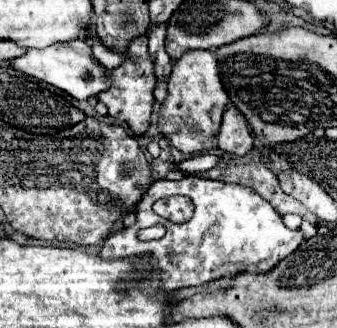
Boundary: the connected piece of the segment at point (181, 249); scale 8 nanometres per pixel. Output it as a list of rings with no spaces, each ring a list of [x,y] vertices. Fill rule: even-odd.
[[[186,175],[178,181],[154,181],[136,207],[136,223],[110,235],[104,241],[100,255],[102,259],[136,259],[148,255],[150,267],[160,271],[162,291],[170,293],[180,287],[206,285],[226,275],[236,275],[244,271],[270,273],[284,257],[292,255],[302,241],[302,231],[288,229],[282,217],[274,211],[274,207],[266,203],[254,189]],[[170,195],[188,195],[196,207],[194,217],[182,225],[166,223],[166,219],[160,219],[160,223],[166,227],[166,235],[160,241],[152,243],[140,241],[136,237],[138,229],[158,225],[158,215],[152,211],[152,203]]]

